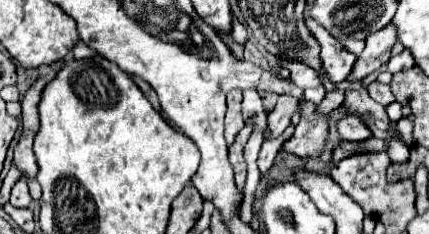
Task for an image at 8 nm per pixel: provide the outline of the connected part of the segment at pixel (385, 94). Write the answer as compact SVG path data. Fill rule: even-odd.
M378 81L370 83L370 87L368 87L368 93L370 93L370 97L372 97L374 101L382 103L384 107L396 101L396 99L394 99L394 95L392 95L392 91L390 91L390 85L382 85L382 83L378 83Z

